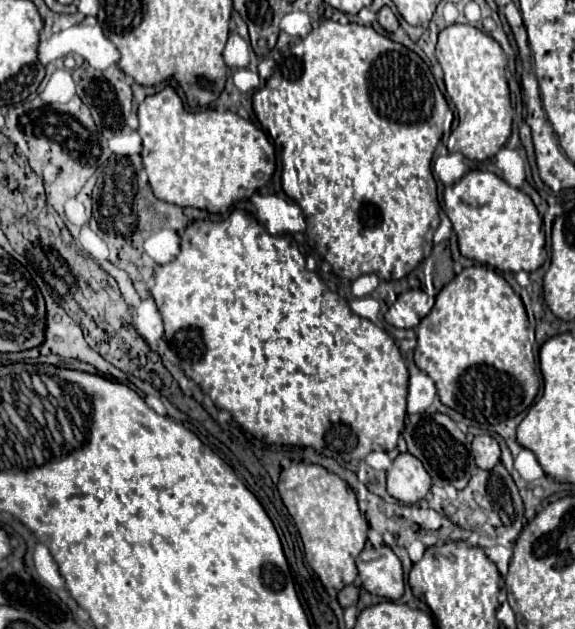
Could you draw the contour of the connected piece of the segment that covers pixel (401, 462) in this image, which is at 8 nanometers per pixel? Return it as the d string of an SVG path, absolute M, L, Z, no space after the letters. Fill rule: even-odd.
M400 453L388 471L388 493L402 503L418 503L430 491L430 475L420 459L410 453Z

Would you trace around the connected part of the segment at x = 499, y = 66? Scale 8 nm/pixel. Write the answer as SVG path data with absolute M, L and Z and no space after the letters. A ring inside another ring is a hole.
M450 25L440 31L436 44L436 59L438 64L433 67L432 73L437 81L442 79L446 93L450 95L452 103L458 111L458 127L452 130L447 142L447 149L450 153L462 153L468 159L484 161L494 157L500 147L508 141L512 133L512 101L510 101L510 90L506 81L506 55L502 47L484 31L472 25Z

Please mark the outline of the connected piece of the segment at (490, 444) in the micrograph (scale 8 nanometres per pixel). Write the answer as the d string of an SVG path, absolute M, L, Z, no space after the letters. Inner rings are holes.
M480 435L472 441L472 455L480 469L490 471L500 461L500 447L498 447L496 439L492 439L488 435Z

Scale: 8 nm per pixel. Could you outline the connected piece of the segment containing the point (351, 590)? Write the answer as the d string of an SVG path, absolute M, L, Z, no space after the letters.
M348 585L338 592L337 600L341 607L356 604L359 599L359 590L354 585Z

